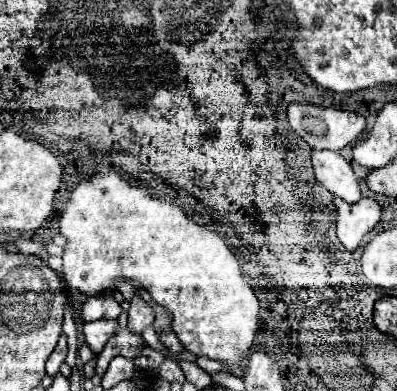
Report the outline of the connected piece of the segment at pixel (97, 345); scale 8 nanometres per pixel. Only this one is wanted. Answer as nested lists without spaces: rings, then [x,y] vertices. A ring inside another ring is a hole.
[[[112,320],[112,322],[88,322],[82,326],[82,334],[84,334],[84,342],[86,346],[94,352],[94,354],[100,354],[104,344],[114,336],[114,330],[116,330],[118,322]]]

